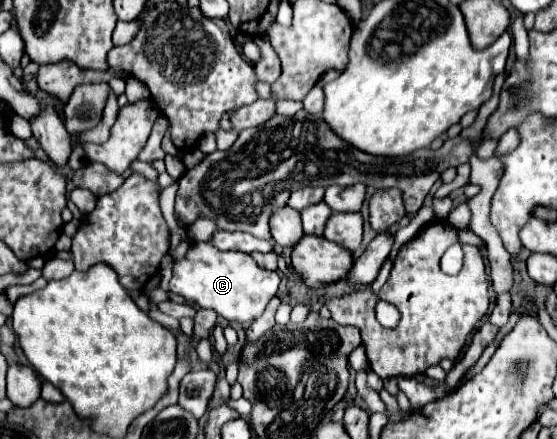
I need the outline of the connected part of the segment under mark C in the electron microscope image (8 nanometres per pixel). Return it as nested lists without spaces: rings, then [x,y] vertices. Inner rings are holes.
[[[192,242],[184,260],[174,264],[170,290],[200,308],[212,308],[230,322],[252,322],[262,316],[266,304],[276,296],[278,272],[260,268],[246,252],[222,252],[210,242]]]

